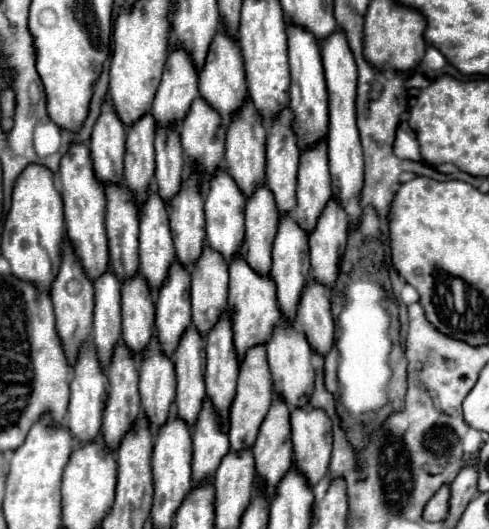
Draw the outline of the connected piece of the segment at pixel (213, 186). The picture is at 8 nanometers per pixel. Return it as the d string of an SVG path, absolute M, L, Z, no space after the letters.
M218 168L208 182L206 194L206 240L208 246L218 250L226 260L238 254L244 244L244 206L246 196L236 184L236 180L228 174L226 168Z

